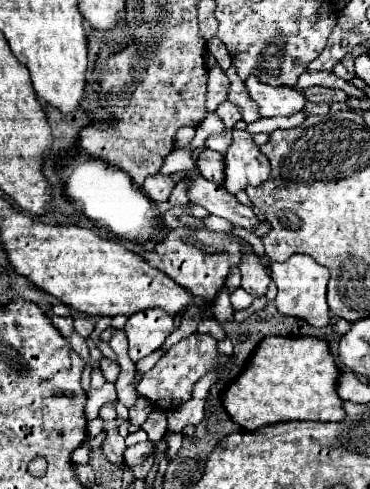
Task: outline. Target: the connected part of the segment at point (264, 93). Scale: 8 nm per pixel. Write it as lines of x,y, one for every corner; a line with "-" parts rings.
247,77
247,91
259,105
261,117
275,117
275,115
293,115
301,111
307,103
307,97
301,89
295,87
273,87
261,83
259,77

